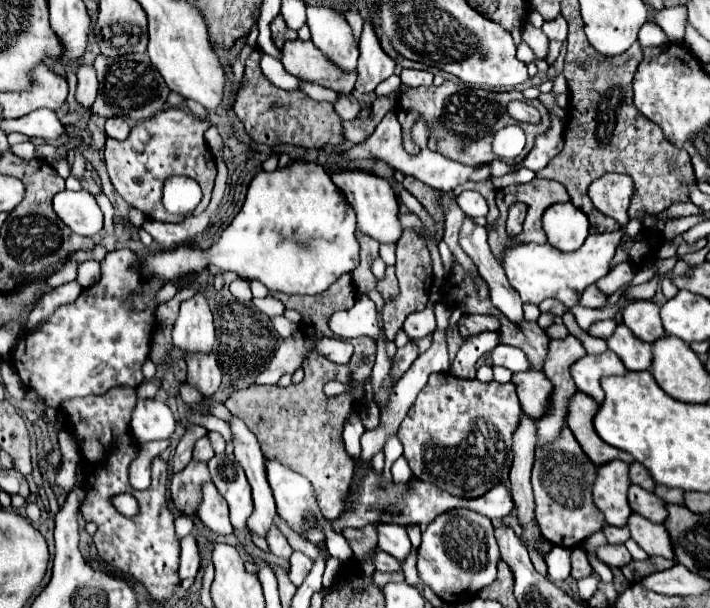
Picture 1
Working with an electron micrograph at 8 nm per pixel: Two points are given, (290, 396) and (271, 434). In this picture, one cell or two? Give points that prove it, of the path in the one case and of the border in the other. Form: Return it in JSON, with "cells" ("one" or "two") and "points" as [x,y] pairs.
{"cells":"one","points":[[289,416]]}

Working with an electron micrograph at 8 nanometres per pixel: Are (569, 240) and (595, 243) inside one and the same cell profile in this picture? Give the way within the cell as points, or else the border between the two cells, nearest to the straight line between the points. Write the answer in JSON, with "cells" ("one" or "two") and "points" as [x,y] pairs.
{"cells":"two","points":[[547,243],[554,246],[555,249],[573,252],[584,244],[589,233]]}

